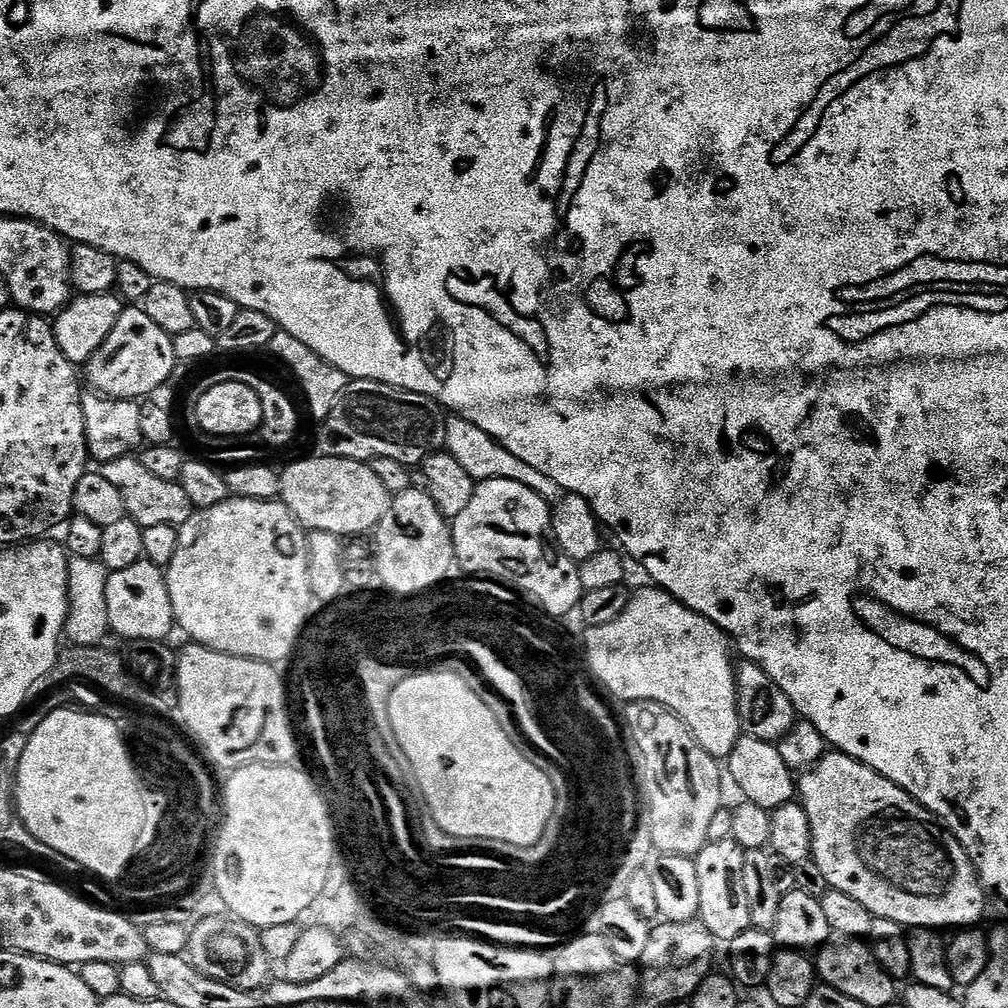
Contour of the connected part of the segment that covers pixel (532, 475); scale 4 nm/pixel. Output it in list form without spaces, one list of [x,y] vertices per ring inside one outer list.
[[[452,414],[445,419],[444,443],[446,451],[454,458],[458,458],[458,463],[466,469],[466,474],[470,474],[477,482],[510,478],[514,482],[522,482],[522,486],[530,486],[530,490],[534,490],[549,502],[559,500],[562,495],[562,490],[558,482],[554,482],[554,478],[546,478],[546,474],[534,470],[534,466],[526,466],[522,458],[514,458],[514,454],[510,454],[510,450],[506,450],[494,437],[486,434],[486,430],[474,426],[469,420],[464,420],[460,416]]]

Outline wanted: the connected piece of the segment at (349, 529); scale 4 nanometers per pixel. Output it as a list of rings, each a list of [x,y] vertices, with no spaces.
[[[313,454],[309,460],[296,460],[280,472],[279,499],[305,529],[326,530],[341,538],[360,538],[365,535],[363,532],[375,529],[388,509],[390,493],[368,462]]]

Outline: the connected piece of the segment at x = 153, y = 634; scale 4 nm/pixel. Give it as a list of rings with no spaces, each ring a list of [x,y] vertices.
[[[139,560],[126,570],[109,572],[106,582],[106,614],[113,633],[124,636],[125,641],[165,641],[174,631],[176,615],[170,602],[170,590],[165,569],[154,566],[148,560]]]

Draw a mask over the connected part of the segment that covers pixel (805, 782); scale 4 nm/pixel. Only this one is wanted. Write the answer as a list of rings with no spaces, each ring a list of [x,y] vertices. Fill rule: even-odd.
[[[828,750],[799,777],[798,803],[806,810],[806,818],[810,818],[811,858],[822,870],[829,888],[850,894],[850,898],[862,902],[873,917],[890,918],[908,930],[958,930],[981,923],[986,893],[972,859],[956,835],[904,788],[853,756],[839,750]]]

